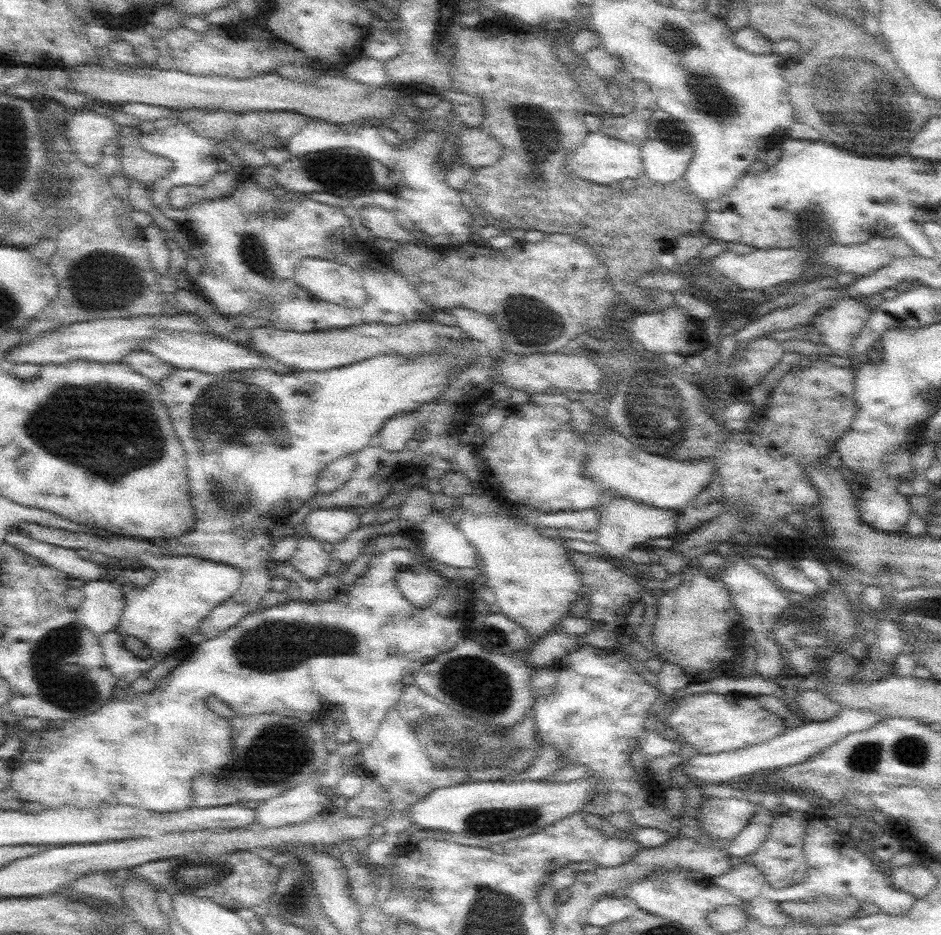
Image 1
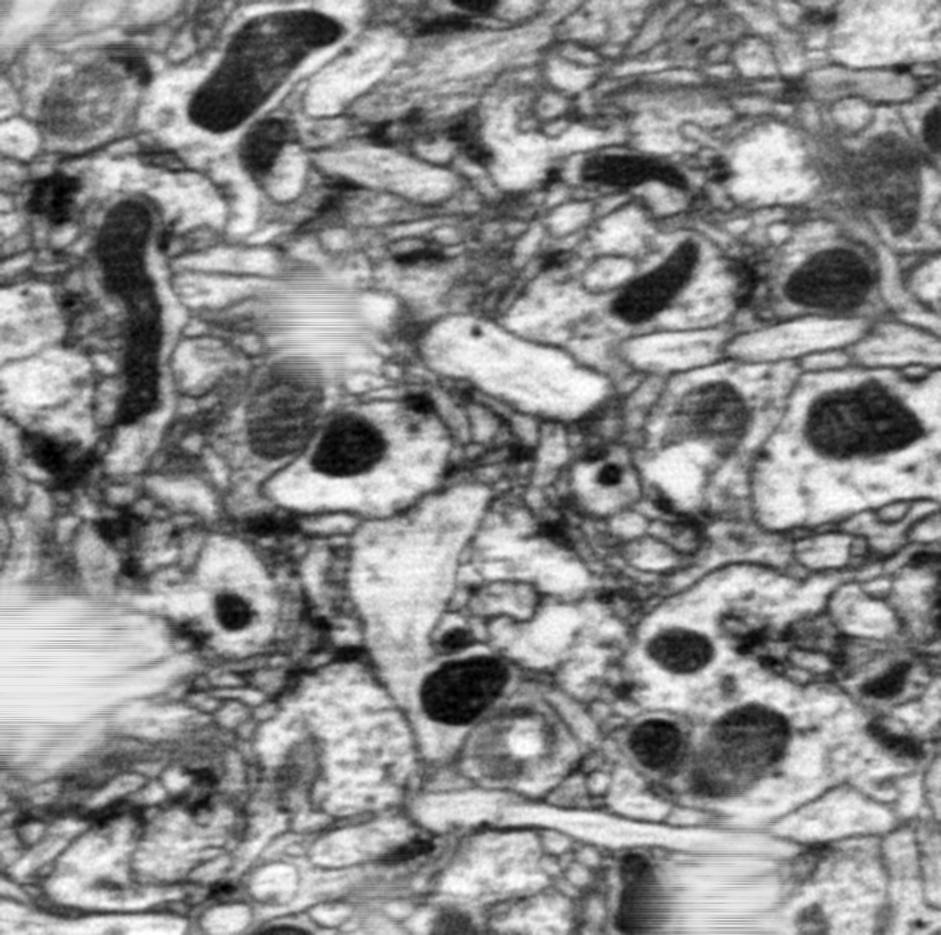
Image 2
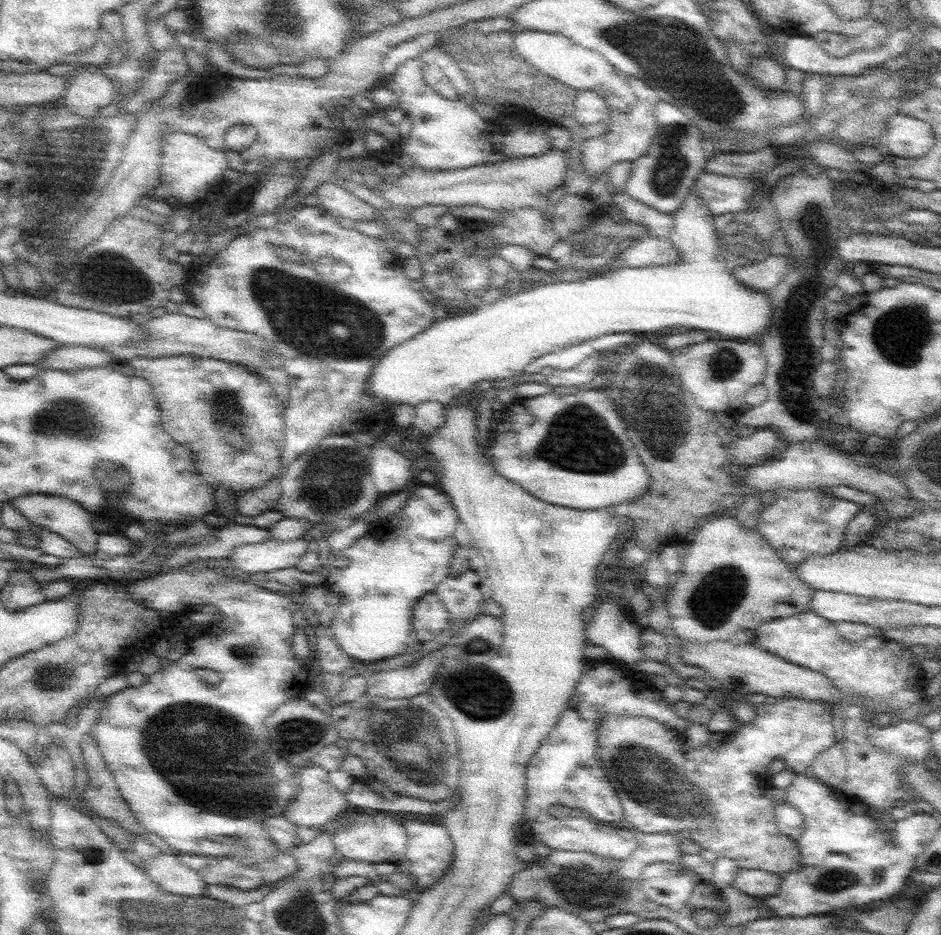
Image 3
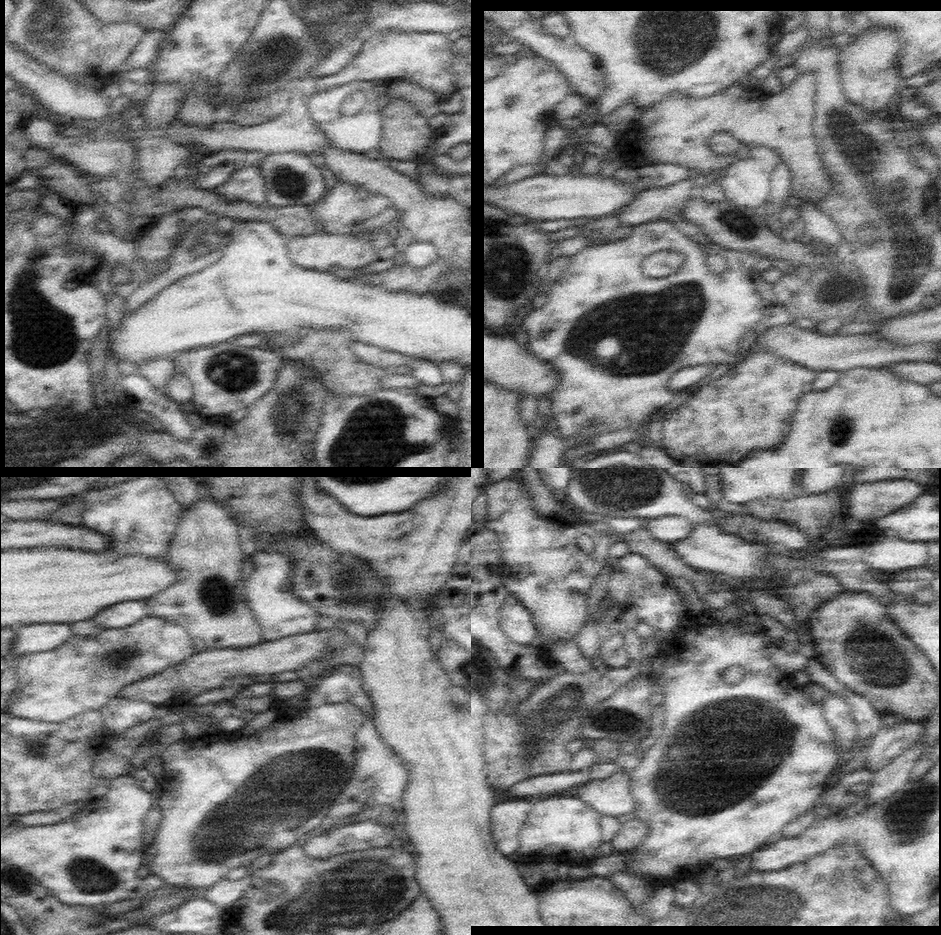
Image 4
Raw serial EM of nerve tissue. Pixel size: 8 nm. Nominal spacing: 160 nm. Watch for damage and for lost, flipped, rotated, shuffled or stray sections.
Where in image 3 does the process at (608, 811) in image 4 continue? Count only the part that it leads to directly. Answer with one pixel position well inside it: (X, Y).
(319, 802)

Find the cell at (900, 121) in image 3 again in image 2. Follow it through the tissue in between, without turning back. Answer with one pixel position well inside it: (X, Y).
(17, 139)

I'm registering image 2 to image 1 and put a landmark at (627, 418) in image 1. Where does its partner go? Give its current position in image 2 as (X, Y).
(313, 418)

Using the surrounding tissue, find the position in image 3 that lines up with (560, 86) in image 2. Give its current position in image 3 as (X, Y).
(380, 86)

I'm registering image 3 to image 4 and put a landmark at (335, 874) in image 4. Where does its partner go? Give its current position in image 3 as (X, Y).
(605, 865)

